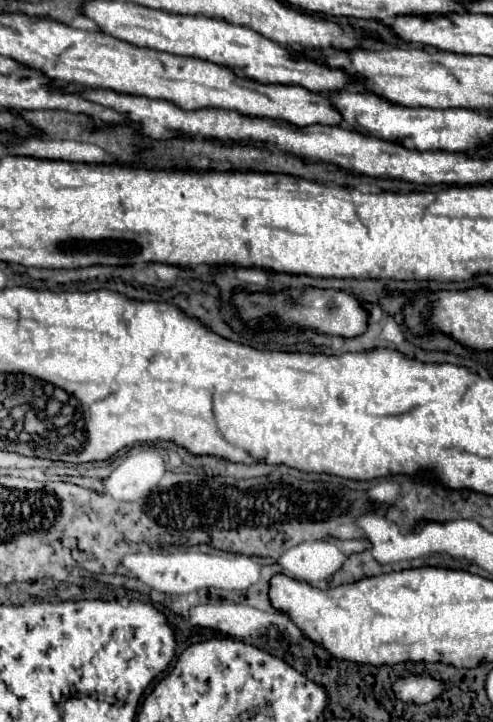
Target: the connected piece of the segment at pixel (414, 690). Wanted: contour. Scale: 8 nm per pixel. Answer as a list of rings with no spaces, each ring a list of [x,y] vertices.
[[[423,675],[405,677],[393,685],[397,699],[401,699],[405,703],[429,703],[437,695],[441,695],[443,689],[445,689],[445,685],[441,681],[435,681],[435,679],[423,677]]]

